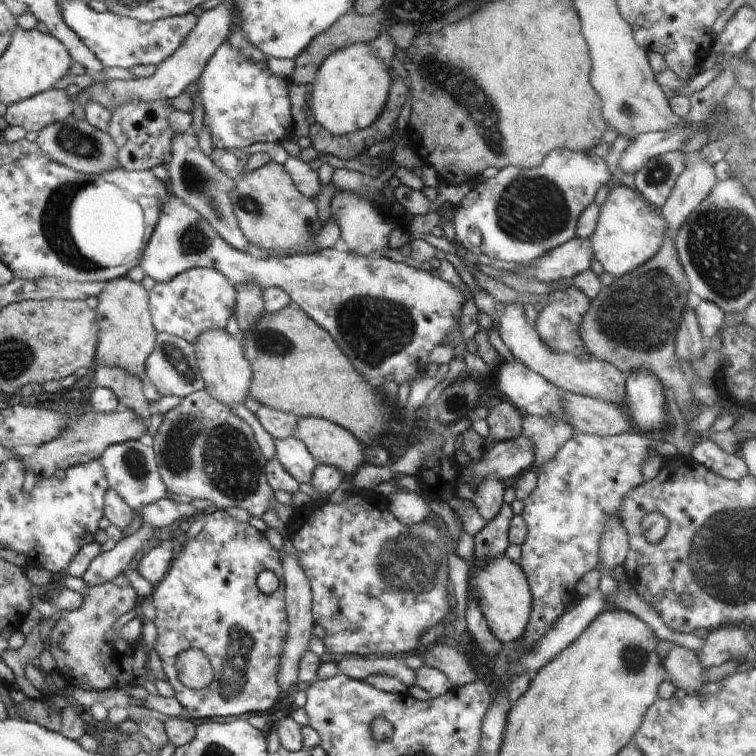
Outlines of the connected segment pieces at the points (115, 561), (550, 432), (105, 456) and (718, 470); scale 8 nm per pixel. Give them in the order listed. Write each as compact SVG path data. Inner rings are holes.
M141 526L130 536L122 537L117 543L107 546L102 553L90 563L86 572L81 576L87 586L98 586L114 580L122 574L134 558L148 546L147 541L158 536L158 530L150 526Z
M534 414L525 415L522 422L522 434L532 440L534 444L536 473L540 468L544 468L550 458L564 446L574 433L570 424L562 420L556 420L554 416L536 416Z
M139 440L126 441L108 446L100 455L100 466L106 474L109 488L116 488L116 492L124 498L124 502L135 512L142 506L169 496L158 470L154 450Z
M702 437L691 451L692 459L718 476L738 480L749 473L748 467L740 453L728 454L714 440Z

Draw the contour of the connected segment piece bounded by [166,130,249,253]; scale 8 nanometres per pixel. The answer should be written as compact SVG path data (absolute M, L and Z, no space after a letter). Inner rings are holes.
M190 130L180 132L172 138L171 161L166 166L168 178L170 178L170 193L180 198L190 208L194 208L215 230L215 234L218 234L222 240L226 240L234 250L246 253L249 242L238 226L232 210L233 202L230 200L230 192L236 186L235 177L227 175L227 172L216 162L208 158L198 147L198 139L189 133Z

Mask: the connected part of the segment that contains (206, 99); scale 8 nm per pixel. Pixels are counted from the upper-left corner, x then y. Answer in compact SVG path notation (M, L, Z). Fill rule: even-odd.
M224 42L207 62L199 84L191 87L192 101L198 97L203 105L204 124L210 130L214 148L248 148L255 142L276 144L293 137L294 119L288 91L291 81L271 74L267 59L254 62L242 50Z

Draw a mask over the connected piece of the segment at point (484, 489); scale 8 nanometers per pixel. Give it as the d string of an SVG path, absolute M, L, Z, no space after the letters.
M486 476L475 490L474 500L471 502L475 505L476 510L486 522L492 520L498 514L504 500L504 482L498 480L496 476Z

